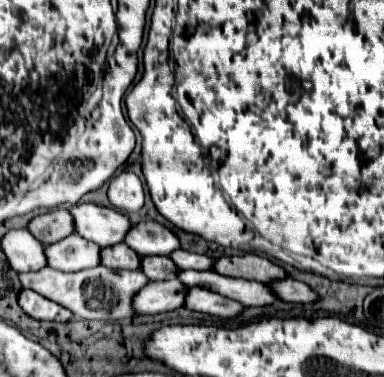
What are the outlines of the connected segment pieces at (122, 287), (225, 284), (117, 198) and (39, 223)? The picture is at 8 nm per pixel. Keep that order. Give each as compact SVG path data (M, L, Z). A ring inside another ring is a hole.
M105 266L81 270L81 272L59 272L55 268L41 268L37 272L23 272L19 274L21 286L39 292L41 296L65 306L77 318L85 320L121 320L133 316L131 298L133 292L143 288L149 280L141 270L109 270Z
M181 270L177 274L177 278L185 286L199 286L199 288L213 290L213 292L217 292L221 296L229 296L231 300L241 302L243 306L265 306L265 304L273 304L277 300L273 296L273 292L261 282L227 278L227 276L221 276L221 274L213 272L213 270L211 272Z
M121 172L109 182L109 202L119 212L139 212L143 208L143 186L133 172Z
M65 208L51 210L47 214L39 214L29 220L27 230L41 240L41 244L53 244L73 234L73 218Z

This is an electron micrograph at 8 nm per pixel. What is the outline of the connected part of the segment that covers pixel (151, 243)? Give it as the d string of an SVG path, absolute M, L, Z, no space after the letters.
M139 222L139 224L133 224L133 228L125 234L125 240L123 242L129 248L137 250L139 256L169 256L173 250L179 248L177 236L169 228L161 226L159 222Z

